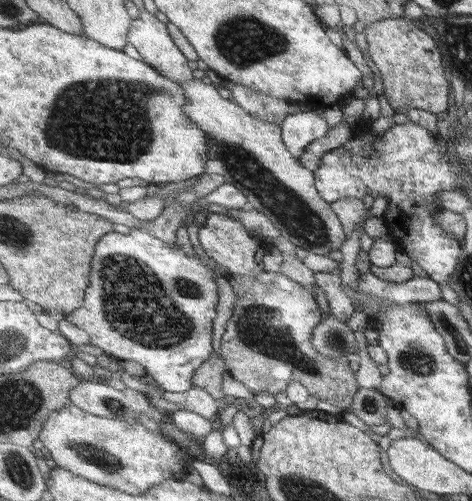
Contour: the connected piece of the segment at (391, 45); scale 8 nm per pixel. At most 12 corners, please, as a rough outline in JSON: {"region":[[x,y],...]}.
{"region":[[409,18],[364,30],[391,109],[445,113],[441,51]]}

